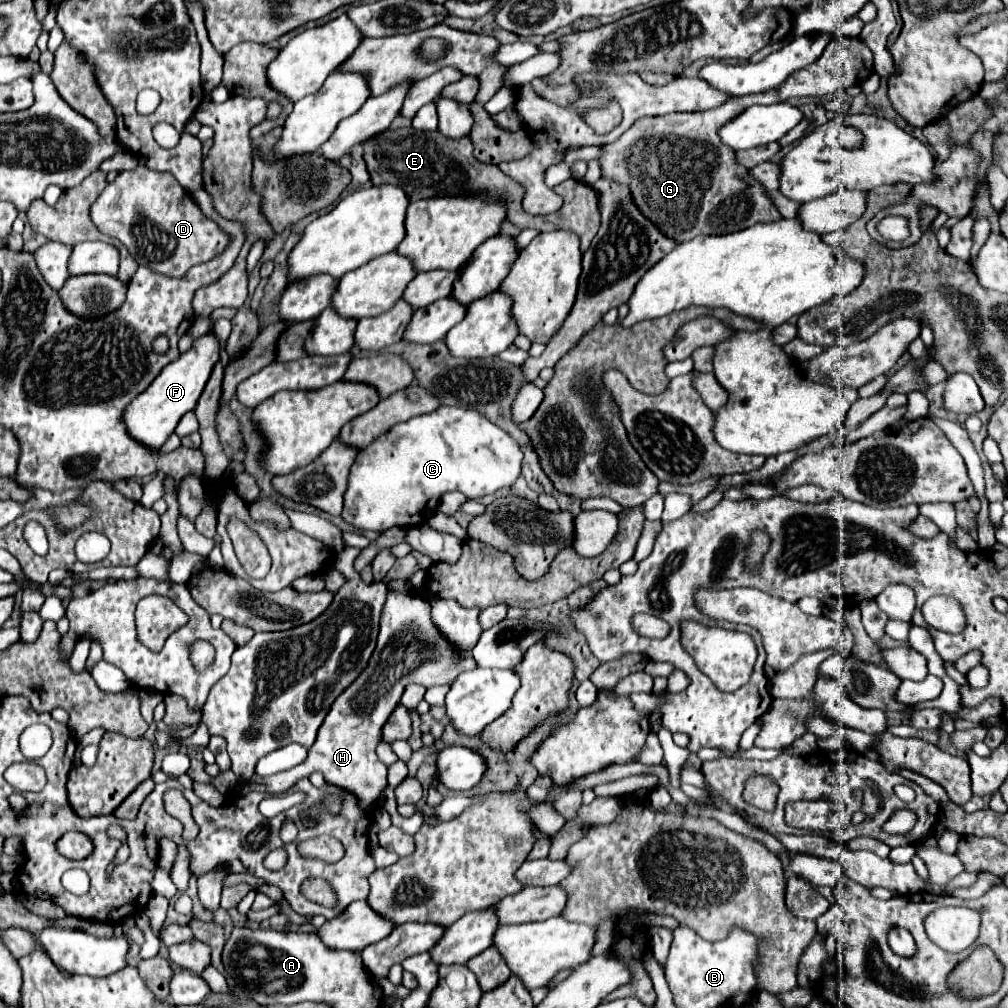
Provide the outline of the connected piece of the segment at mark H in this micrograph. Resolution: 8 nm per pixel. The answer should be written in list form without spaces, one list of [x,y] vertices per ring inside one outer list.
[[[389,591],[379,625],[379,641],[367,667],[331,705],[331,711],[319,727],[317,741],[309,749],[307,759],[297,767],[271,777],[253,775],[243,785],[243,789],[283,793],[293,787],[301,777],[309,777],[311,773],[319,771],[323,773],[327,783],[355,795],[365,811],[373,811],[377,807],[375,803],[379,801],[379,795],[387,785],[387,767],[379,761],[375,749],[383,741],[381,729],[393,709],[399,705],[403,689],[409,683],[421,683],[425,687],[445,683],[449,685],[451,681],[455,681],[459,671],[477,667],[473,657],[455,663],[455,653],[451,653],[451,645],[447,645],[443,637],[439,637],[435,625],[431,625],[429,603],[415,595]]]

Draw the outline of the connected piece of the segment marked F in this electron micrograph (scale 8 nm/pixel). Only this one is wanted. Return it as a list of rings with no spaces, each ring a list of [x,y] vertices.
[[[203,335],[193,343],[193,347],[179,355],[171,365],[163,367],[163,371],[155,377],[155,381],[139,393],[123,413],[123,423],[127,427],[127,433],[131,439],[139,441],[147,449],[161,449],[161,445],[169,439],[169,435],[175,431],[179,419],[195,409],[195,403],[211,375],[213,365],[219,361],[219,341],[215,335]]]

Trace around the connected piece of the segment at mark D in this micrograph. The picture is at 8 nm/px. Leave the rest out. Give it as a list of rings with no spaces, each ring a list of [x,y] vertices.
[[[143,165],[119,173],[103,189],[91,205],[91,221],[101,233],[119,239],[137,265],[167,277],[183,277],[193,265],[209,261],[227,245],[227,235],[201,213],[191,193],[171,173],[157,173]]]

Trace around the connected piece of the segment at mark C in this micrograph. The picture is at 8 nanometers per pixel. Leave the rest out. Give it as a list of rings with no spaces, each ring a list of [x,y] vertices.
[[[439,407],[433,413],[413,417],[405,423],[391,427],[385,435],[377,437],[369,447],[357,453],[349,471],[349,485],[345,491],[343,521],[363,531],[383,533],[391,527],[415,527],[425,523],[437,511],[441,497],[447,491],[461,491],[467,499],[495,493],[497,489],[511,487],[521,475],[523,453],[519,445],[497,425],[479,417],[471,409]]]

